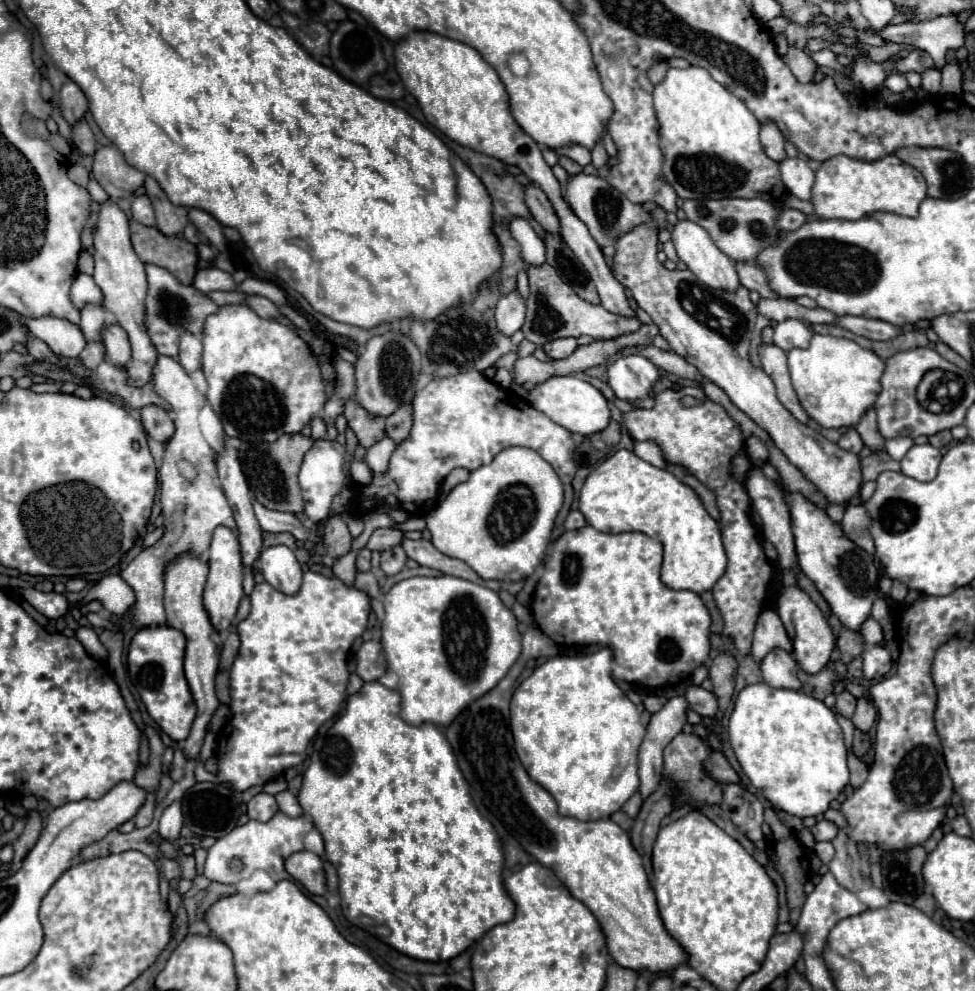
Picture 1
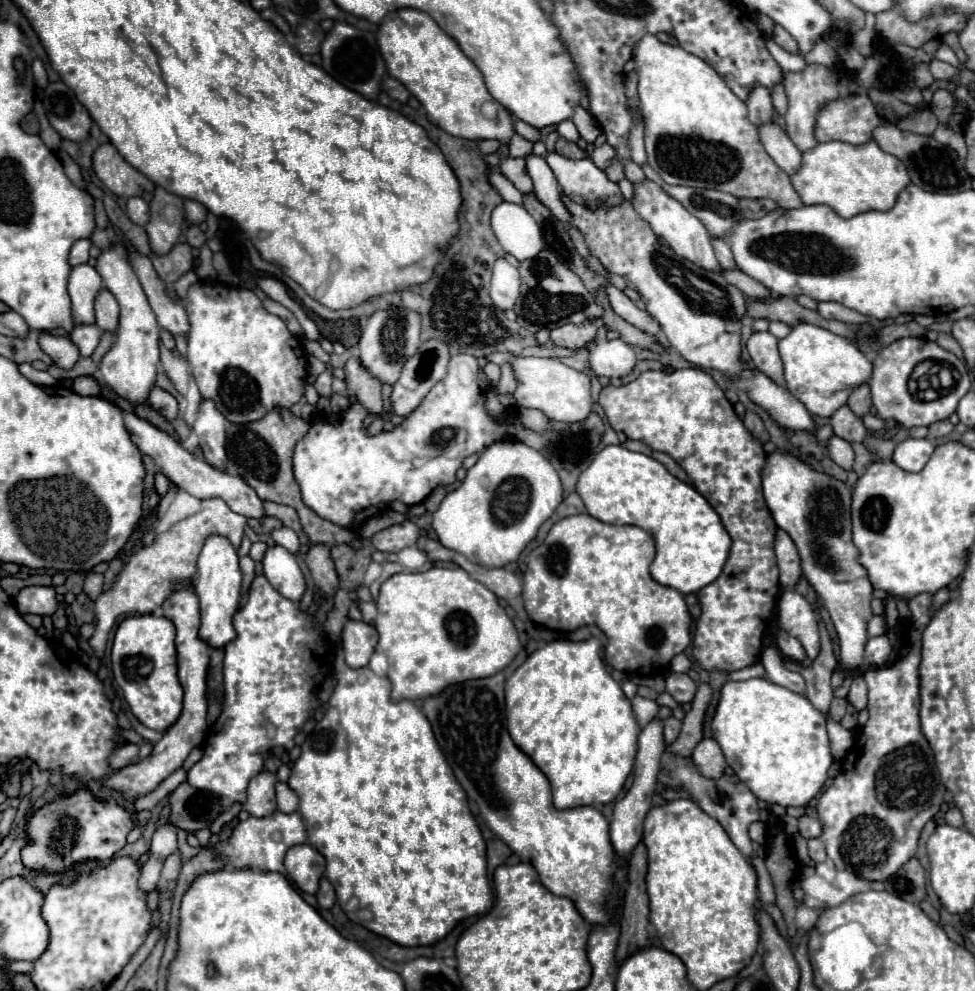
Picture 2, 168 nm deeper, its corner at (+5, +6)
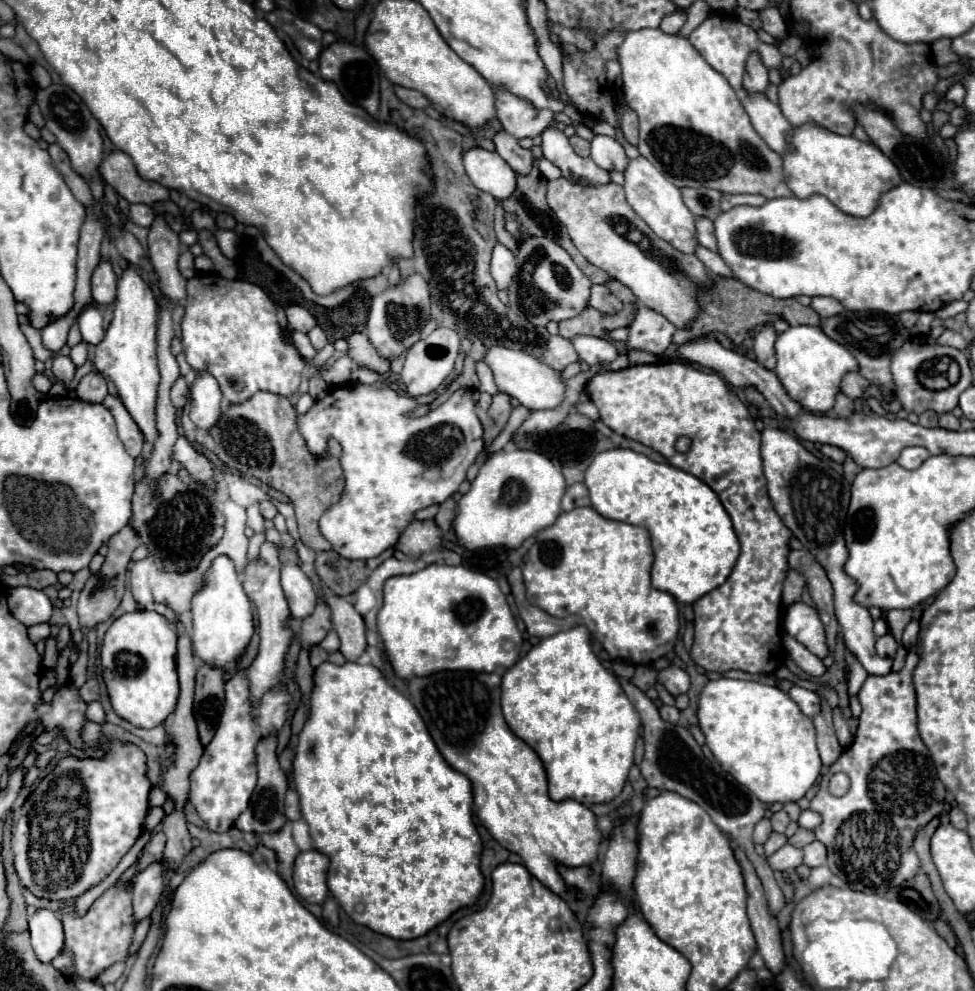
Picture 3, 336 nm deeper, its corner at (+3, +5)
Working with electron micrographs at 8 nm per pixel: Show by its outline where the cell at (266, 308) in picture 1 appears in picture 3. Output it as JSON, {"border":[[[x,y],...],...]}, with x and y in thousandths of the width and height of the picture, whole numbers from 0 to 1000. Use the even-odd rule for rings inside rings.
{"border":[[[306,307],[295,309],[291,315],[293,315],[293,321],[295,321],[295,331],[297,331],[297,333],[316,335],[316,333],[320,333],[320,331],[324,329],[322,319],[320,319],[314,311],[310,311],[310,309],[306,309]]]}

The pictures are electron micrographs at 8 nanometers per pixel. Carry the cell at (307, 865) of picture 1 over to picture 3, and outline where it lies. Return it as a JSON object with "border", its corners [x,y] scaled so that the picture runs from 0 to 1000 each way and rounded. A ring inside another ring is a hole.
{"border":[[[326,858],[308,860],[301,874],[299,886],[305,903],[313,910],[330,912],[336,894],[334,894],[336,866]]]}

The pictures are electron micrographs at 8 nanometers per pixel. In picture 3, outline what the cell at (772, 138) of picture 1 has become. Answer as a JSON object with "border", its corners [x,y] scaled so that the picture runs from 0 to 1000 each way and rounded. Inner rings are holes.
{"border":[[[771,54],[767,61],[767,67],[765,67],[765,75],[763,75],[763,91],[767,95],[784,95],[788,85],[790,85],[788,71],[779,63],[779,59],[775,54]]]}

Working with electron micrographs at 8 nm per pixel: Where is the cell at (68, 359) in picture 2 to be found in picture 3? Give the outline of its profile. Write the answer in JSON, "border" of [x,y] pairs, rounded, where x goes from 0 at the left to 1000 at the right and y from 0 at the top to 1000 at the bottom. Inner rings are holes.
{"border":[[[57,357],[55,359],[55,365],[53,365],[53,375],[57,379],[57,385],[53,390],[53,394],[49,396],[49,400],[57,400],[57,398],[68,398],[68,390],[74,381],[76,381],[76,375],[78,375],[78,369],[76,365],[72,363],[72,359],[64,359],[64,357]]]}

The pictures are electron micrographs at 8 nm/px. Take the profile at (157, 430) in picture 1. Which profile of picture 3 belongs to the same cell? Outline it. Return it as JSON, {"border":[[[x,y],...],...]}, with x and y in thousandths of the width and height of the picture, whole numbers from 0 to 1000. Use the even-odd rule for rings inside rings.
{"border":[[[185,379],[185,381],[178,385],[176,394],[174,394],[174,402],[176,402],[176,408],[178,408],[181,412],[189,412],[189,410],[191,410],[191,396],[193,396],[191,383]]]}

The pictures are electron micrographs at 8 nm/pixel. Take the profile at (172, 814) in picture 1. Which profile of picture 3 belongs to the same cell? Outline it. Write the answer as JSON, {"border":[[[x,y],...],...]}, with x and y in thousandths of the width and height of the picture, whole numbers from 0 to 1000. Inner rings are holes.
{"border":[[[156,870],[150,874],[144,882],[137,884],[137,898],[135,898],[135,910],[137,910],[137,924],[139,928],[146,928],[156,922],[164,902],[166,902],[166,870]]]}

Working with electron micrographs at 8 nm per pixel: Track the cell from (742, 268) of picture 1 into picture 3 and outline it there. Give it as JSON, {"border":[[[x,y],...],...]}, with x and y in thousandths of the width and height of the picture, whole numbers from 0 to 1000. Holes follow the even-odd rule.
{"border":[[[716,220],[714,224],[714,232],[716,232],[716,244],[726,250],[726,252],[736,252],[734,240],[732,240],[732,226],[728,220]]]}

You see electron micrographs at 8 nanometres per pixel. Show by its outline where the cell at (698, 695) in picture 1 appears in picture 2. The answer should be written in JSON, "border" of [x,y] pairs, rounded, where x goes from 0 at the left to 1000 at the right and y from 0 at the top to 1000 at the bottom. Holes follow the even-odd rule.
{"border":[[[687,679],[683,685],[683,697],[695,709],[708,709],[714,701],[714,689],[704,679]]]}

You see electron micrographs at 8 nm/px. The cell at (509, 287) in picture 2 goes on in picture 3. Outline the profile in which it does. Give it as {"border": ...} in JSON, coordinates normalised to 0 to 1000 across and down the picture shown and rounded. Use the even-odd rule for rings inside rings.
{"border":[[[511,244],[505,254],[505,266],[503,266],[503,274],[505,281],[509,283],[511,293],[521,293],[523,285],[527,285],[527,272],[531,272],[527,256]]]}

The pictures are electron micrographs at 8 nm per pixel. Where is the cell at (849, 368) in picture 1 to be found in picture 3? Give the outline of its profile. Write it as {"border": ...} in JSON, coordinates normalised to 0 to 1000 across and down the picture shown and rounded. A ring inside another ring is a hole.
{"border":[[[810,329],[804,337],[800,337],[796,343],[796,361],[798,367],[794,375],[810,402],[823,408],[829,416],[837,418],[847,418],[855,410],[864,381],[872,373],[880,373],[878,361],[862,345],[855,345],[835,329]]]}

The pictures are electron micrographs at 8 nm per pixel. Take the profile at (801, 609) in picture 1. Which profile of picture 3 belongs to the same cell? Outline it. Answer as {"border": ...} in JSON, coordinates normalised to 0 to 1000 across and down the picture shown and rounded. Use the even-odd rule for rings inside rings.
{"border":[[[814,607],[814,612],[808,612],[804,620],[804,636],[839,664],[845,664],[849,660],[845,632],[839,624],[837,614],[825,607]]]}

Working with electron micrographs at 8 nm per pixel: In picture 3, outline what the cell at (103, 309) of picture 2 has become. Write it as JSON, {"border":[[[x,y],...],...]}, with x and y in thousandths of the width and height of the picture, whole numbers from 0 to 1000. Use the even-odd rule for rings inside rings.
{"border":[[[103,264],[94,279],[94,301],[101,309],[113,309],[119,305],[119,276],[111,264]]]}

